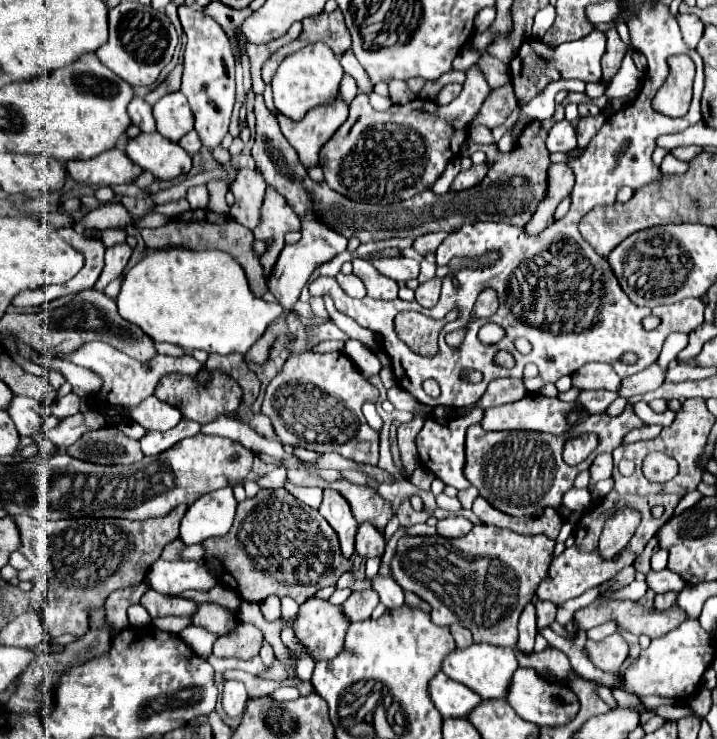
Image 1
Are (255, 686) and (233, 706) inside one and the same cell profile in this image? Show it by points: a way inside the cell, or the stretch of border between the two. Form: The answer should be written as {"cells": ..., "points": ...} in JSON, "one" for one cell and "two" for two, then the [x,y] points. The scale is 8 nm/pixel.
{"cells":"two","points":[[226,681],[241,681],[245,685],[249,699]]}

